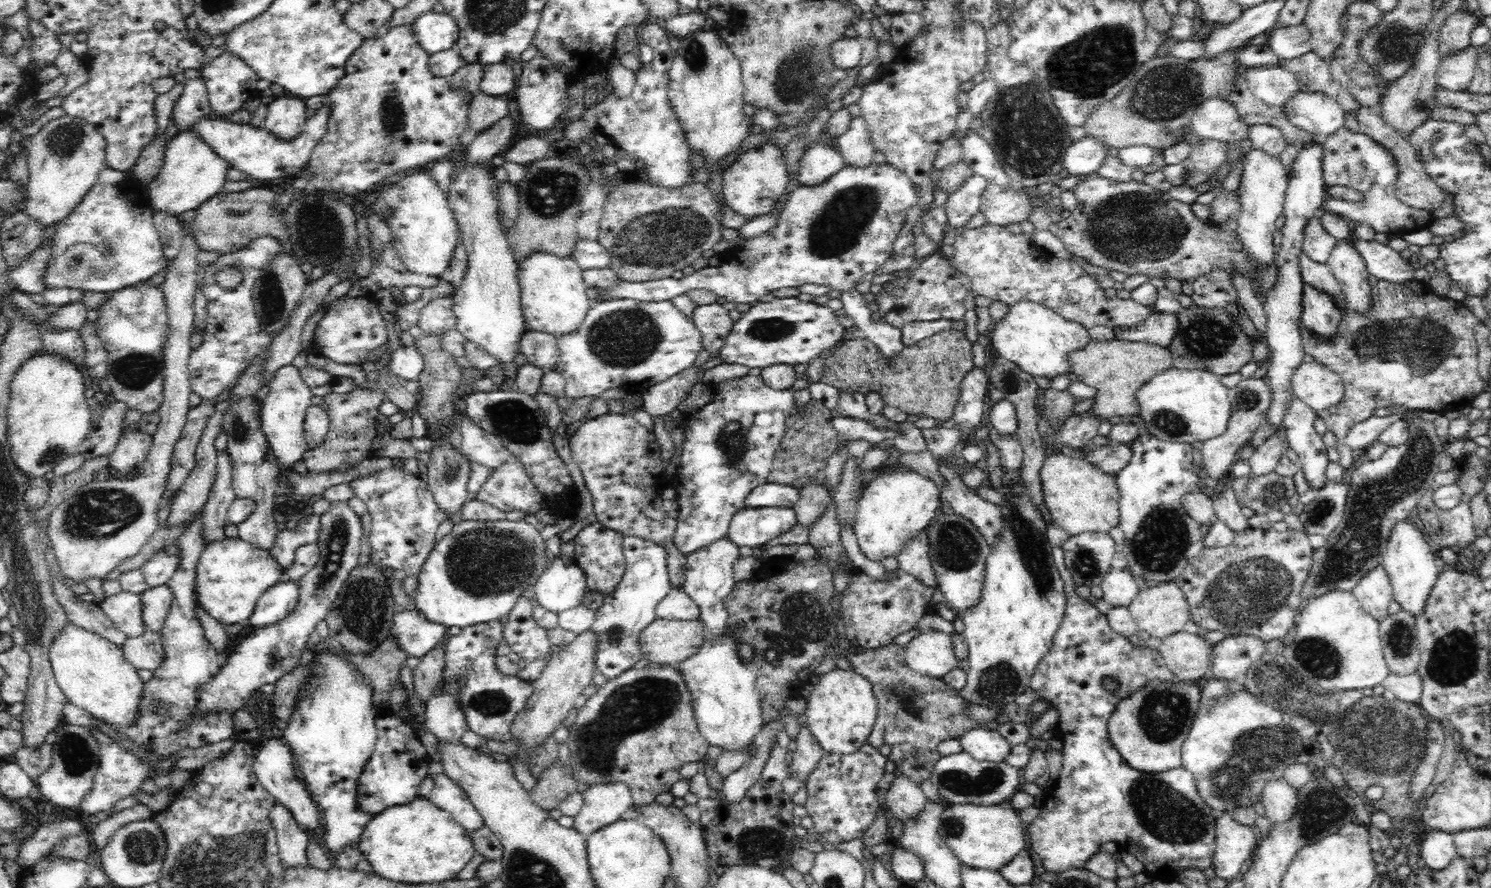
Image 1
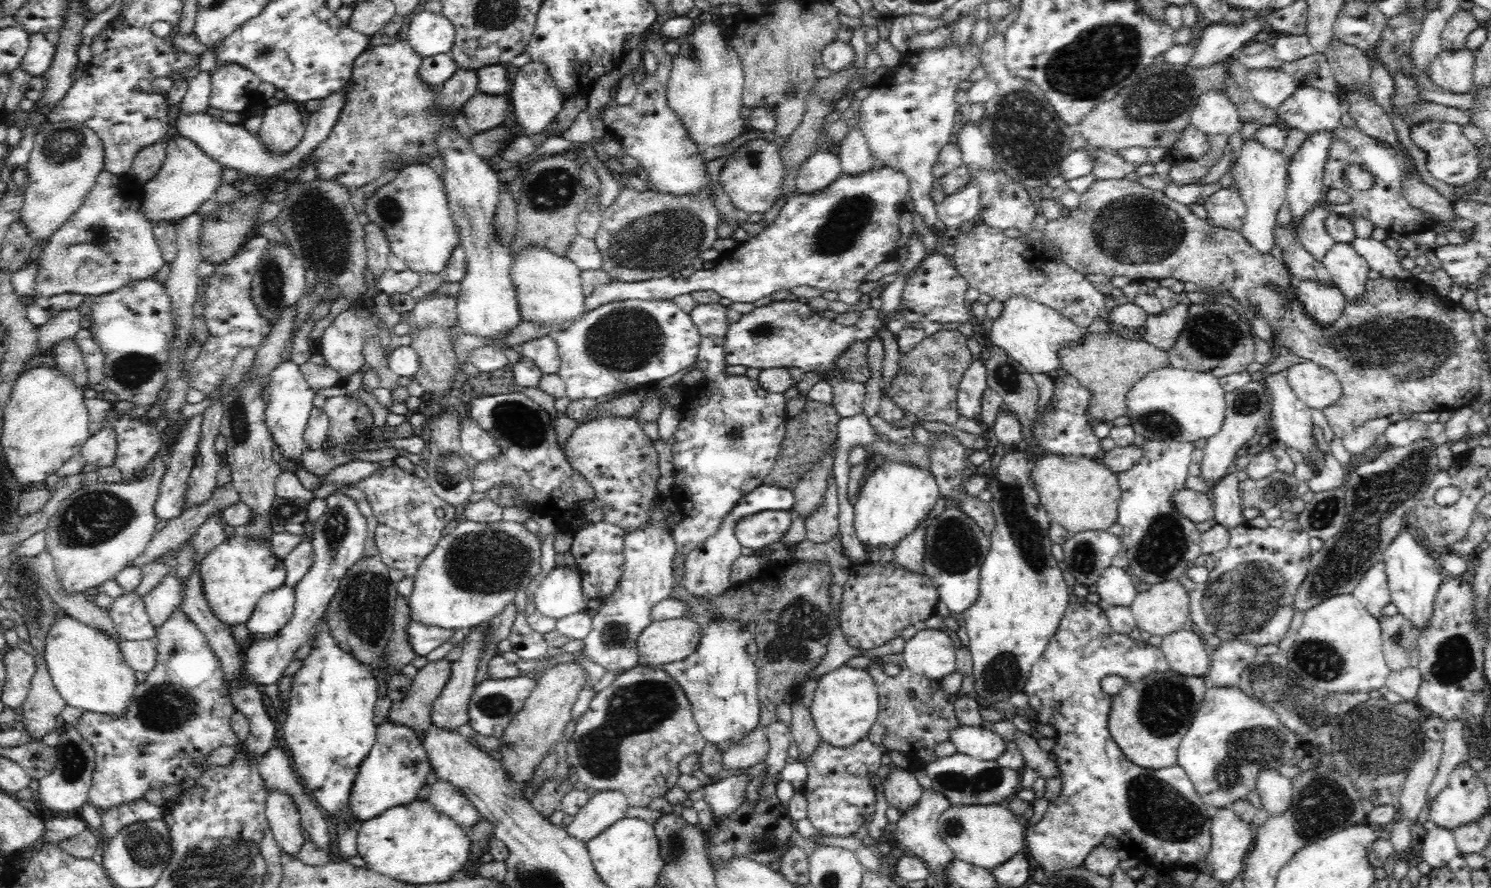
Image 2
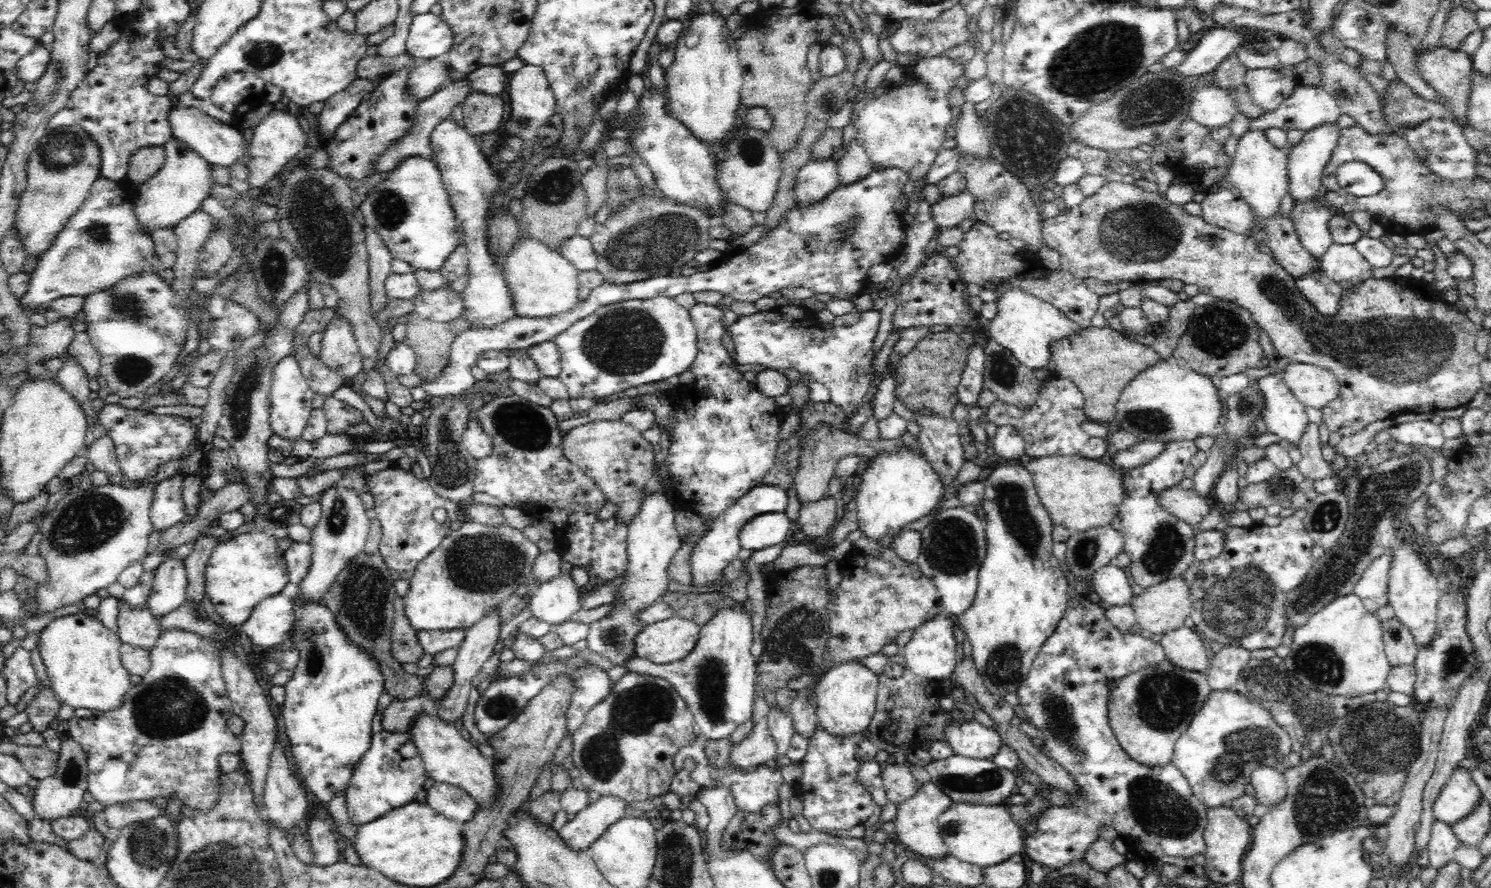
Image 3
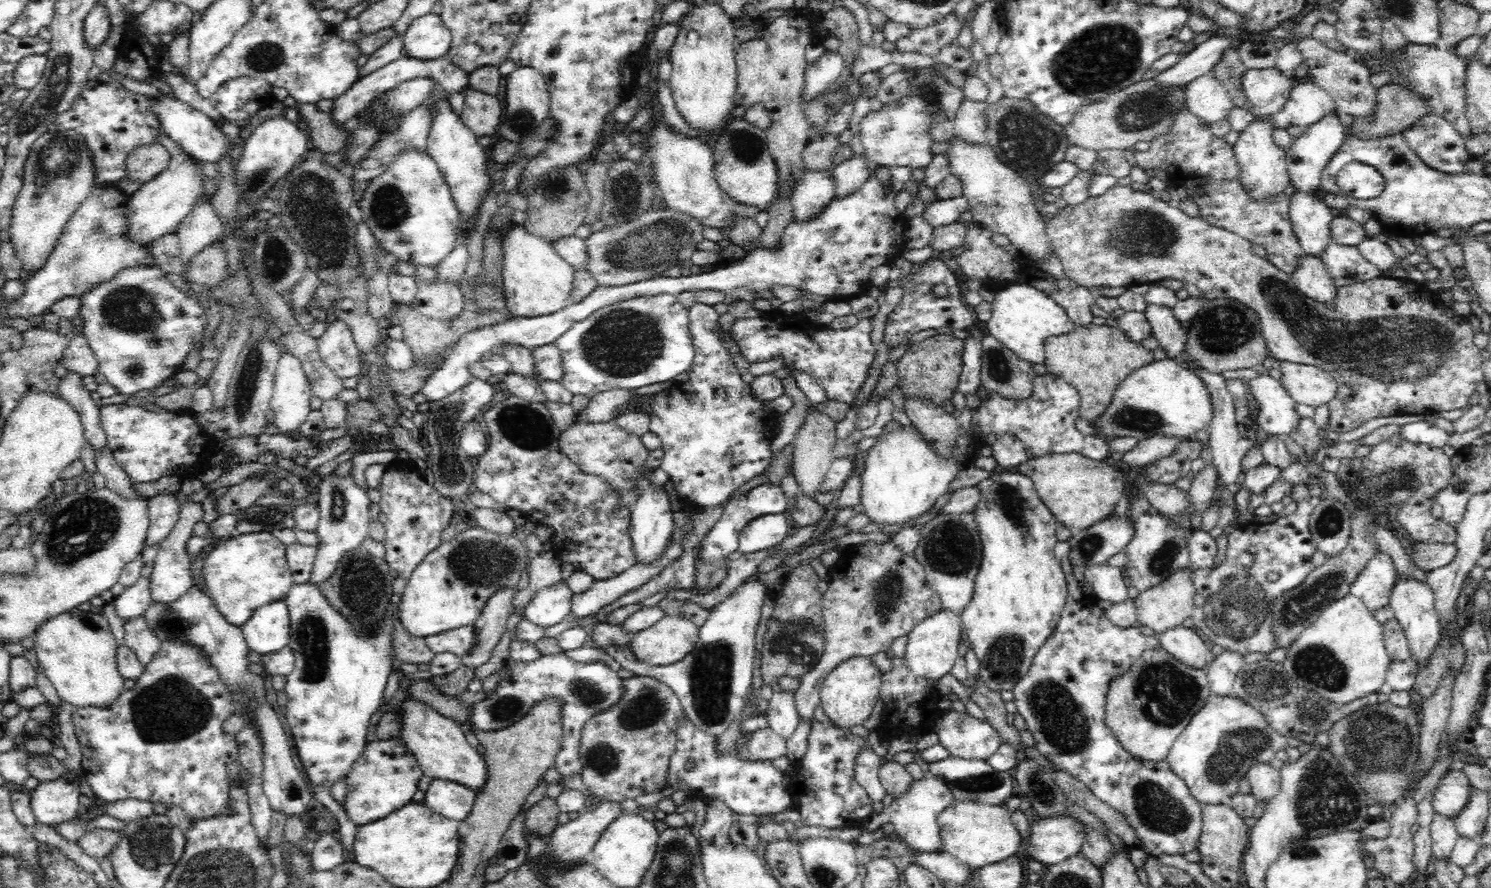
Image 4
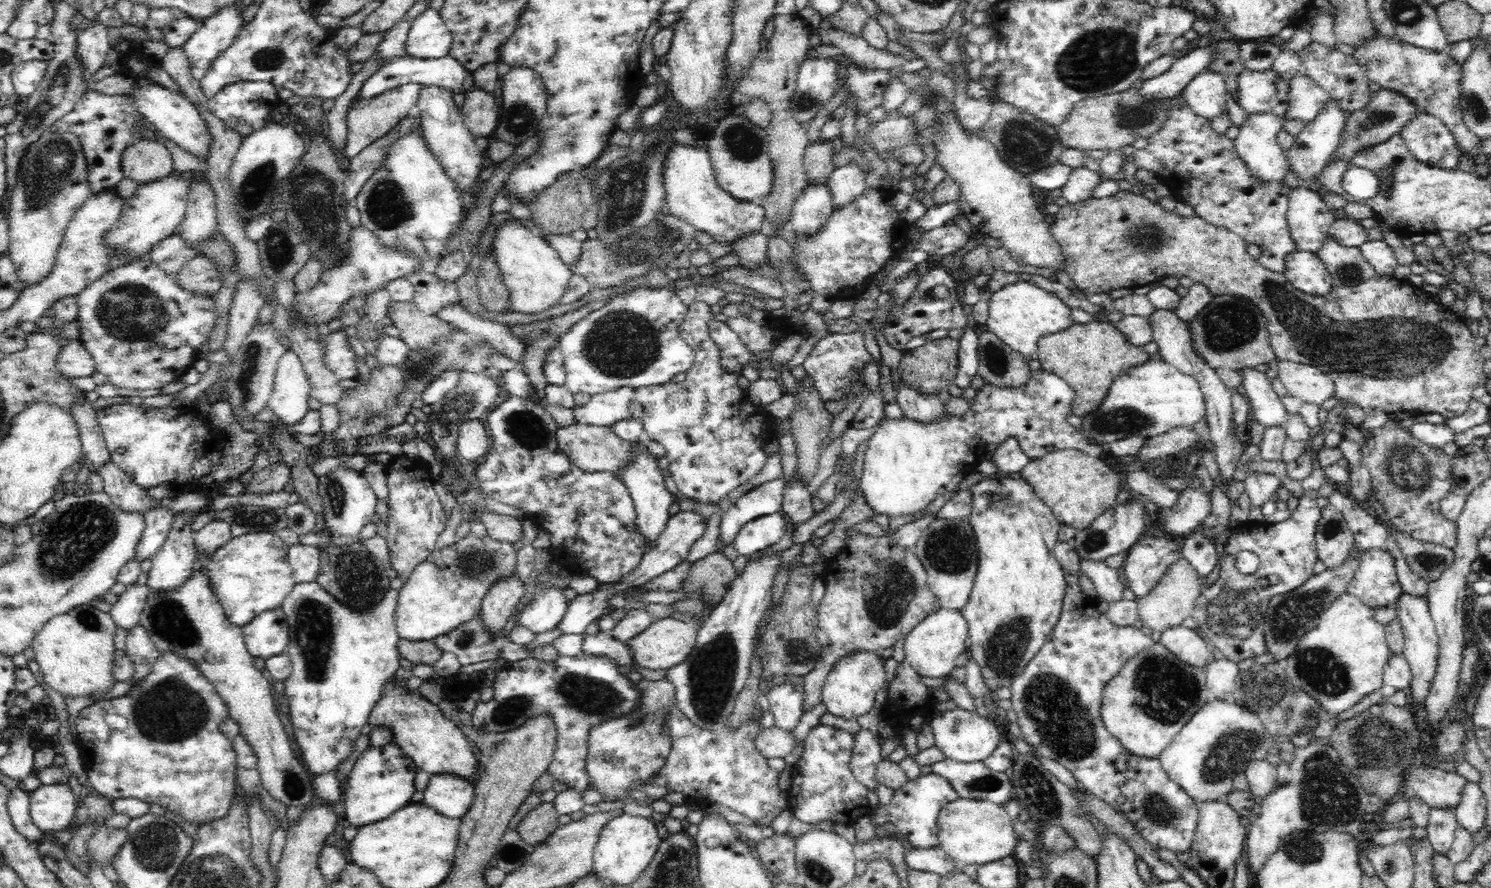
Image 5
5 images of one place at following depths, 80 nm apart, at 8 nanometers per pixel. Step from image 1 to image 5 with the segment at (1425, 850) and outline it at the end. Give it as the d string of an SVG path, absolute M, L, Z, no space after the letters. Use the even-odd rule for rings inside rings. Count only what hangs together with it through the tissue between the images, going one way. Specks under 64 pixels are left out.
M1430 808L1427 837L1436 853L1447 854L1453 845L1456 828L1454 808Z

